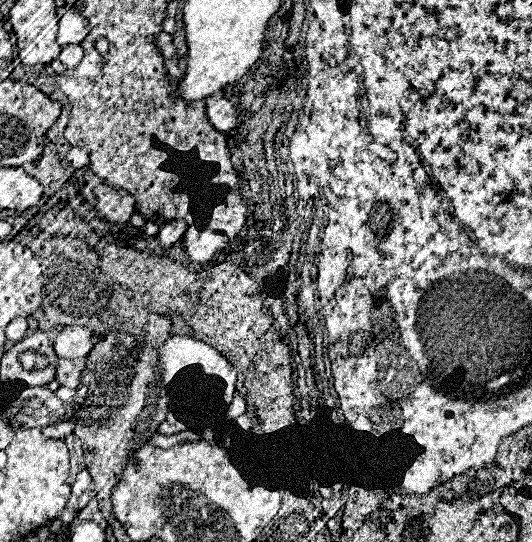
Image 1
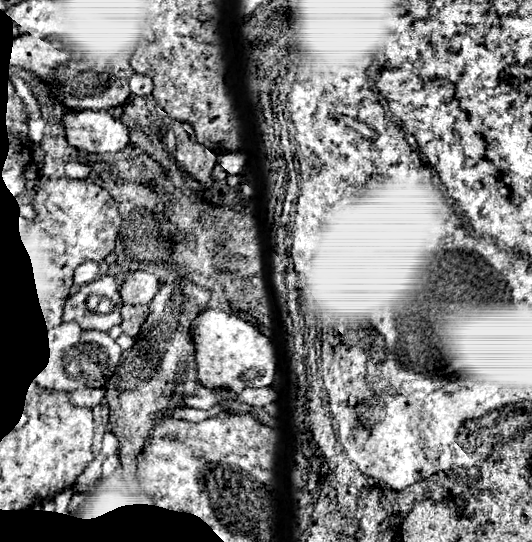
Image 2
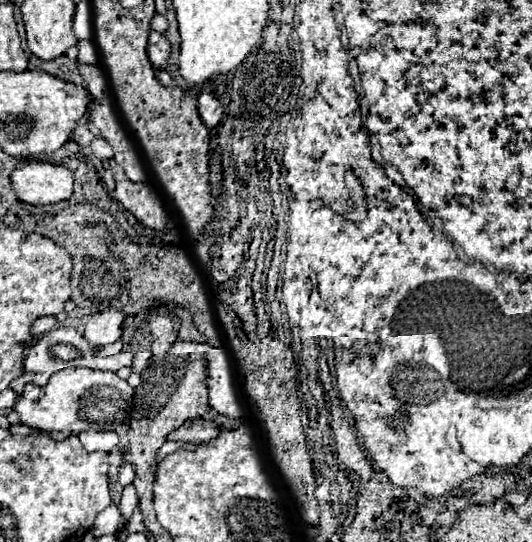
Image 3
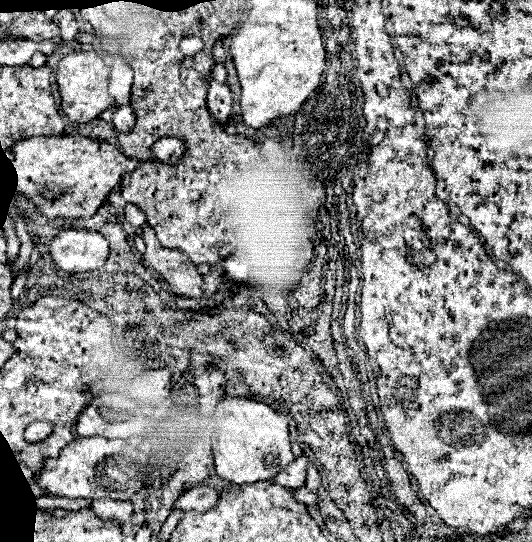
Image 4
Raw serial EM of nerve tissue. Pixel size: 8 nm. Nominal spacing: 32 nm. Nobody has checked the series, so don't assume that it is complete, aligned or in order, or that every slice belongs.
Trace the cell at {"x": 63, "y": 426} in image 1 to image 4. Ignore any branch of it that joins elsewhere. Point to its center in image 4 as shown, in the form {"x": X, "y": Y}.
{"x": 108, "y": 510}

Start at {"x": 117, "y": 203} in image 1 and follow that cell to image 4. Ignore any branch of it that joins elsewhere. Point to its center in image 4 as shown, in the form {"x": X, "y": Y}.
{"x": 182, "y": 275}

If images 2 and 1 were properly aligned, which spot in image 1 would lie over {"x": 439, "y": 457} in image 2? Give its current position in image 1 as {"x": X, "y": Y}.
{"x": 457, "y": 458}

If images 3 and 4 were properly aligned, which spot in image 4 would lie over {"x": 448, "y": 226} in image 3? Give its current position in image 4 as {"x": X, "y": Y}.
{"x": 512, "y": 262}

